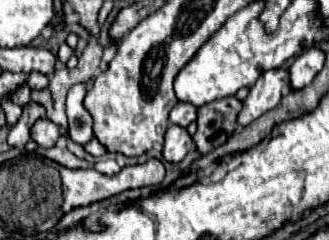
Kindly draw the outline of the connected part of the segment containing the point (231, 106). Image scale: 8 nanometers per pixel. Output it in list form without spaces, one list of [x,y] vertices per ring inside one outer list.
[[[226,96],[198,108],[198,130],[194,134],[194,142],[200,154],[208,154],[228,140],[234,132],[240,110],[242,102],[236,96]]]

